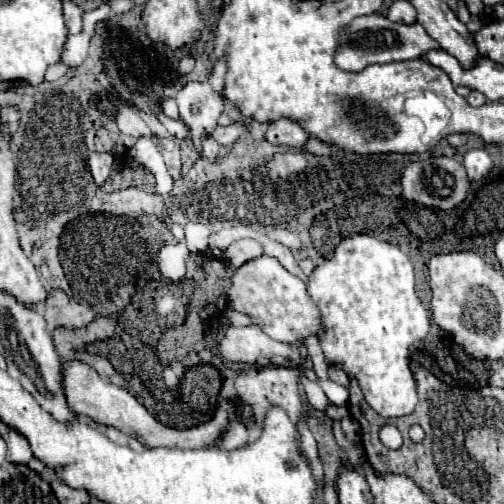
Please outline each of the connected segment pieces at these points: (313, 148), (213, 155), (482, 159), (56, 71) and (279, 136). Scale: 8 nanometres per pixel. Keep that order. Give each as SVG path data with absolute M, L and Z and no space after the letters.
M313 137L305 143L305 149L307 149L311 155L329 155L329 153L333 153L333 147L331 147L331 145L327 145L327 143L319 141L319 139L313 139Z
M203 135L203 155L211 161L215 161L219 157L219 143L211 137L211 135Z
M471 149L463 157L463 167L467 171L469 181L479 181L481 177L487 177L491 171L491 157L485 149Z
M61 59L61 61L53 63L53 65L49 65L49 71L47 71L47 75L45 75L45 81L57 81L57 79L61 79L67 71L69 71L69 65Z
M281 117L273 123L269 123L267 129L267 141L287 147L303 147L303 143L309 139L305 129L299 125L299 121L291 121L289 117Z

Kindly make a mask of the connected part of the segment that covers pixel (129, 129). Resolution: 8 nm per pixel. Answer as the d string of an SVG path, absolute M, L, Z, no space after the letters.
M119 99L119 113L117 113L117 125L121 129L121 133L125 135L133 135L133 137L155 137L155 133L147 127L147 123L143 119L139 119L137 111L127 103Z

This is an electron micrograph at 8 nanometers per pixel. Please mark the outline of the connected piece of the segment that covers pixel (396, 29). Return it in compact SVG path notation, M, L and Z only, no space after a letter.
M381 13L373 15L361 15L355 17L351 23L347 23L337 41L335 51L335 63L343 71L361 71L367 65L373 63L393 63L393 61L407 61L407 59L419 59L425 51L439 47L437 41L433 41L421 23L393 23Z

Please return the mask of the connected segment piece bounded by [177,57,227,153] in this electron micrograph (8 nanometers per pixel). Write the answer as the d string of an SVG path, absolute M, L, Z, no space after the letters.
M227 59L215 61L213 71L205 81L189 81L177 93L179 115L191 129L191 139L201 153L201 135L211 133L217 127L217 119L225 107L223 83L227 73Z

